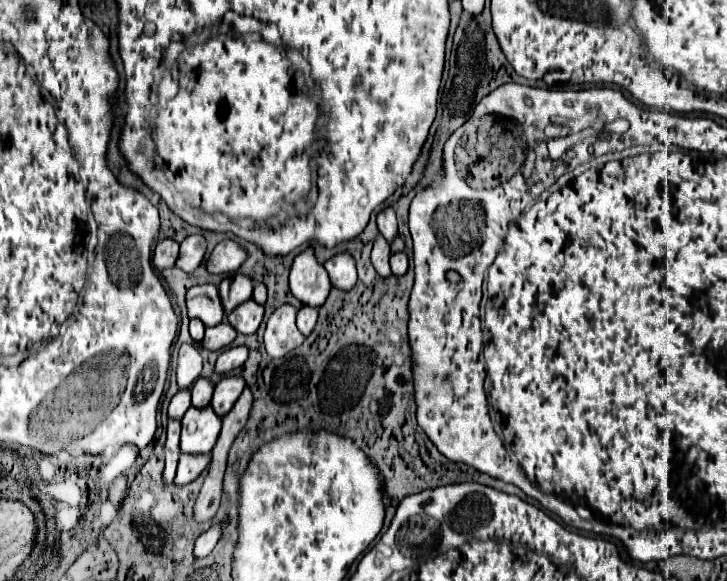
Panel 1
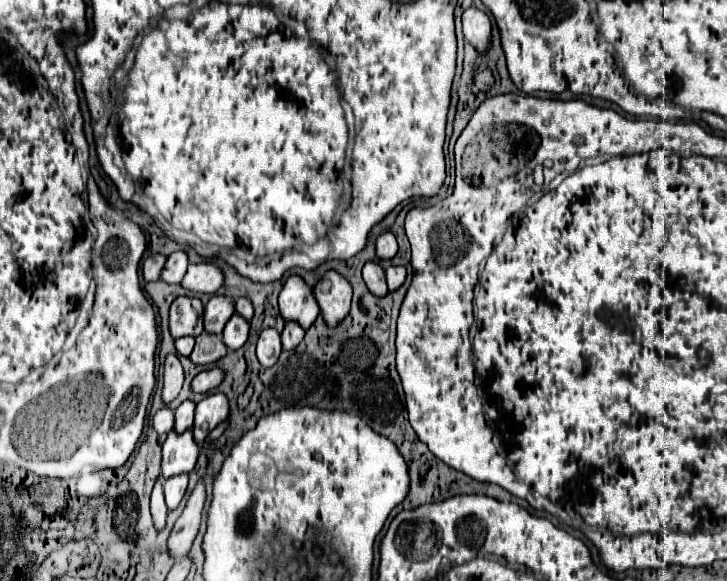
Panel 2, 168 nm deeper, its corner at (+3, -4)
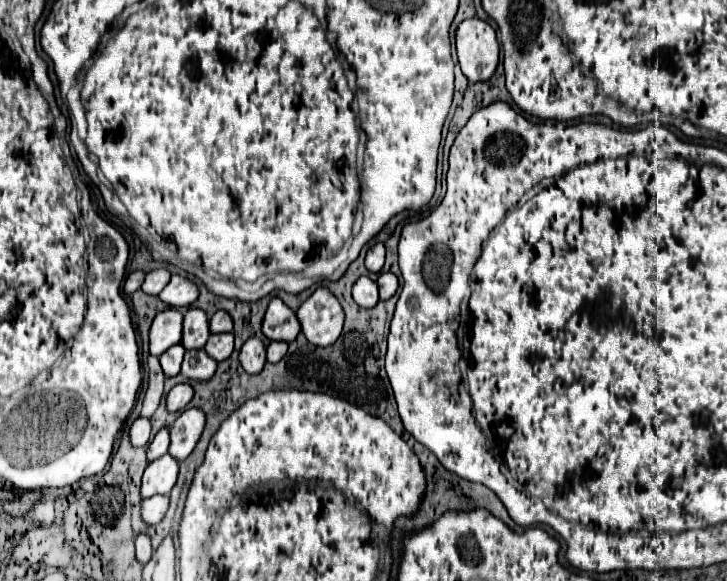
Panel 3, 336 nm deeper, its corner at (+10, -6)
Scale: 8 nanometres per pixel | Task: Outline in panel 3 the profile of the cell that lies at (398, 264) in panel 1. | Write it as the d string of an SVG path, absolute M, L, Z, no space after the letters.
M380 273L380 277L378 277L376 283L380 287L380 299L382 301L390 299L396 293L396 289L398 289L398 279L396 279L394 273Z

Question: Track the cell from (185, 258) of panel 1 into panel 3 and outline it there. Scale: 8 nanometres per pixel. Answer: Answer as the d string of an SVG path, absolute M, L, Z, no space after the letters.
M156 269L156 271L150 271L142 283L142 291L146 295L158 295L166 283L170 281L170 273L166 269Z

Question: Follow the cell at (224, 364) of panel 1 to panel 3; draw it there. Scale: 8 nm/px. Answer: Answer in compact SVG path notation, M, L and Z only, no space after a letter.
M186 383L174 385L174 387L170 389L170 393L166 395L166 411L176 413L176 411L186 409L186 405L188 405L190 399L192 399L192 395L194 395L194 391L192 391L190 385L186 385Z

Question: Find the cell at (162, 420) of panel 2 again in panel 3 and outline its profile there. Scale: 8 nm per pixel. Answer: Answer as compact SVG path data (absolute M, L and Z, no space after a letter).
M136 419L132 425L130 425L130 445L132 447L144 447L150 439L150 421L148 419Z

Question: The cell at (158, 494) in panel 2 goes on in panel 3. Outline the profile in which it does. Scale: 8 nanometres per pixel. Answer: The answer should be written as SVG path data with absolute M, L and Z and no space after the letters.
M138 535L136 537L136 559L140 561L140 565L146 565L146 561L150 561L152 557L152 547L150 547L150 539L148 535Z

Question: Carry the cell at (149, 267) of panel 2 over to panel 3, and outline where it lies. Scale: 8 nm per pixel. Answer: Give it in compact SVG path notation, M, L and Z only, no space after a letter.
M134 271L134 273L130 273L128 279L124 281L124 293L130 295L130 293L138 291L140 285L142 285L142 281L144 281L144 273L142 273L142 271Z

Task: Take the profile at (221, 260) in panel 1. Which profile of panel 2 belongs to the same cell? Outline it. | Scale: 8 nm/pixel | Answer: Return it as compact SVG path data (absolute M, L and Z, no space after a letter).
M197 263L197 265L189 265L181 285L191 291L213 295L221 287L223 277L225 277L223 271L215 263Z

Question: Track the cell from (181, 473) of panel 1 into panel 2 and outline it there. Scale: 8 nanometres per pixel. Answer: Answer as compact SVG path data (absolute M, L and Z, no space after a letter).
M175 475L173 479L167 479L165 481L165 503L169 509L175 509L183 495L185 495L185 489L187 489L187 481L189 481L189 475Z

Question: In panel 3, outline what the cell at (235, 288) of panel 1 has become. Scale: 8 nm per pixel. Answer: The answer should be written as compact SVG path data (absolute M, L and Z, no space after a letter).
M188 309L182 323L182 341L184 349L202 349L210 337L208 315L200 309Z

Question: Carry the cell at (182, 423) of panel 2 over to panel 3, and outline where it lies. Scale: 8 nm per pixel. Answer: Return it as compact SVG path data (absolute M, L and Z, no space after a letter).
M168 427L158 431L156 437L152 439L152 443L148 445L148 451L146 451L146 463L152 463L156 461L158 457L166 455L168 453L168 445L170 445L170 437L168 437Z

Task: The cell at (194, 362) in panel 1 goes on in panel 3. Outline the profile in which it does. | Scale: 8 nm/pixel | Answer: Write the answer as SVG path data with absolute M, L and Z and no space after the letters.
M148 357L148 389L144 393L140 417L152 417L152 413L160 405L162 395L164 395L164 379L166 377L162 373L158 357Z

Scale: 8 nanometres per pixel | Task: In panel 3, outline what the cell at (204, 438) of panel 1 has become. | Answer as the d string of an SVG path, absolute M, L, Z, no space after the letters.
M168 453L154 463L150 463L144 471L142 485L140 485L140 497L152 497L152 495L168 495L174 487L178 477L178 461L170 457Z

